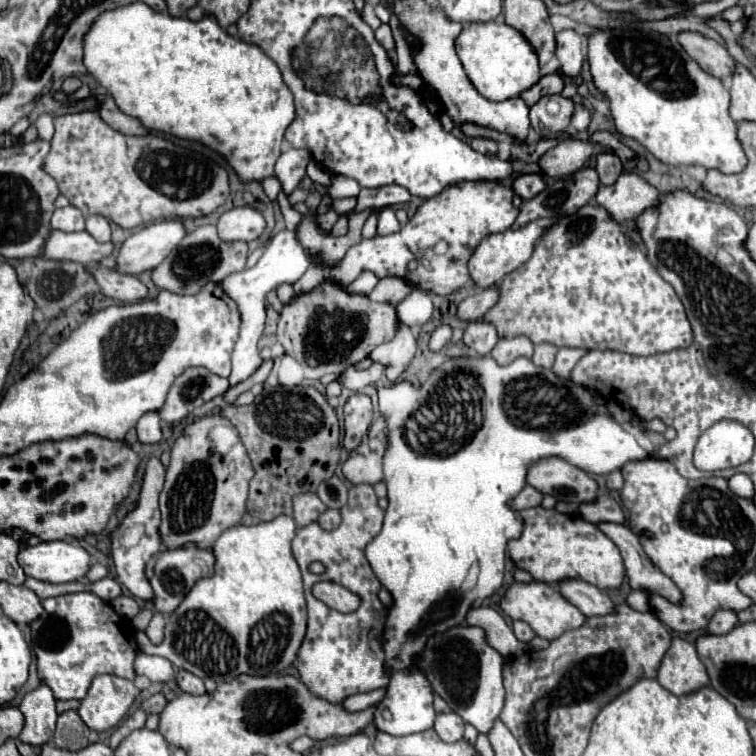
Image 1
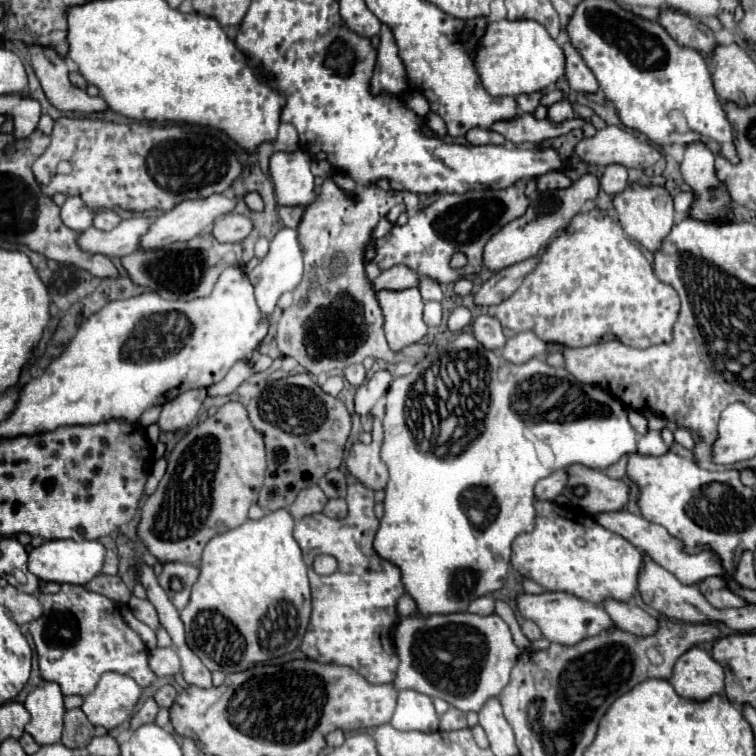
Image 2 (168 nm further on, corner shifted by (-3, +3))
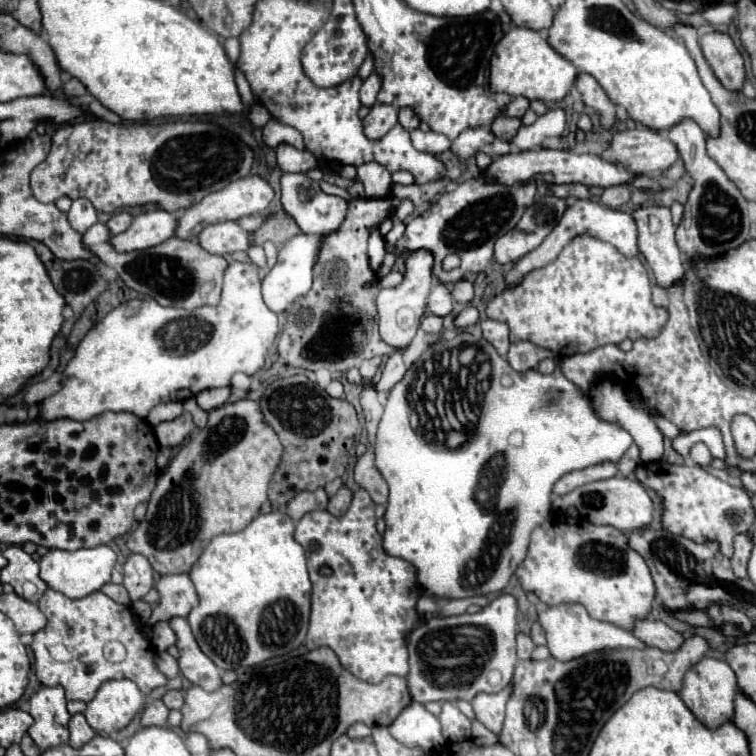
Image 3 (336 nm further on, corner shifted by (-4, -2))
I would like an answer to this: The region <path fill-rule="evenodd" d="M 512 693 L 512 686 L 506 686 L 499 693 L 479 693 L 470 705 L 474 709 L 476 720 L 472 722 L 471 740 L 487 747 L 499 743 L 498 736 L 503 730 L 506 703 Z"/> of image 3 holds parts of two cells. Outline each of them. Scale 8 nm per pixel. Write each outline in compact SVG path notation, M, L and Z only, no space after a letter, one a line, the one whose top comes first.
M510 685L499 693L479 693L473 698L473 701L470 701L476 715L476 721L481 722L495 736L499 736L503 730L506 703L511 693L512 686Z
M479 721L472 722L472 738L471 740L480 746L487 747L490 745L495 745L499 743L498 736L495 736L494 733L491 733L489 729L486 729L484 725Z

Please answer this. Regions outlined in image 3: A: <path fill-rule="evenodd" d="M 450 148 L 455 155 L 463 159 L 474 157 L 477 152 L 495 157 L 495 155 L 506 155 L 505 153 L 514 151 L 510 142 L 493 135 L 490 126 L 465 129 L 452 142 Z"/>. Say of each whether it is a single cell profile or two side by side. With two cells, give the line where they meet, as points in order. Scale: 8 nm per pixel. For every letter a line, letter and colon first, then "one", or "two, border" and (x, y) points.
A: one

